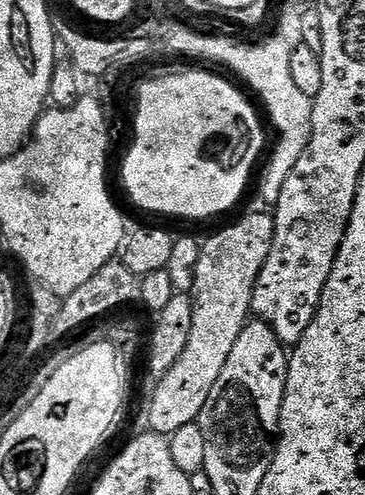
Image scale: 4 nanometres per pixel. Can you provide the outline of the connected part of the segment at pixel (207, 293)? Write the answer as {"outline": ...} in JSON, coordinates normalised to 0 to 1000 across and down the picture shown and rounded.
{"outline":[[[718,428],[729,430],[685,430],[553,487],[526,590],[526,677],[515,677],[515,701],[504,701],[493,725],[463,752],[441,756],[444,772],[422,786],[408,859],[419,873],[468,879],[551,844],[570,798],[581,798],[581,782],[592,782],[592,766],[603,766],[603,749],[614,749],[614,733],[625,733],[625,717],[658,685],[658,669],[688,646],[696,582],[751,489],[748,428]]]}

